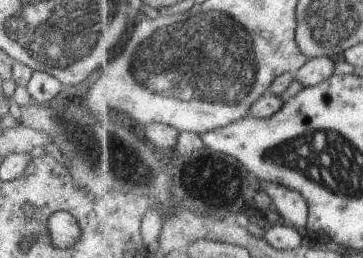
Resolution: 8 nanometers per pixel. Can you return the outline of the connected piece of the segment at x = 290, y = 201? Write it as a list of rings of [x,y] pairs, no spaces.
[[[270,184],[261,186],[273,201],[277,212],[279,213],[282,221],[296,228],[308,229],[309,206],[306,198],[300,192],[294,192],[282,184]]]

